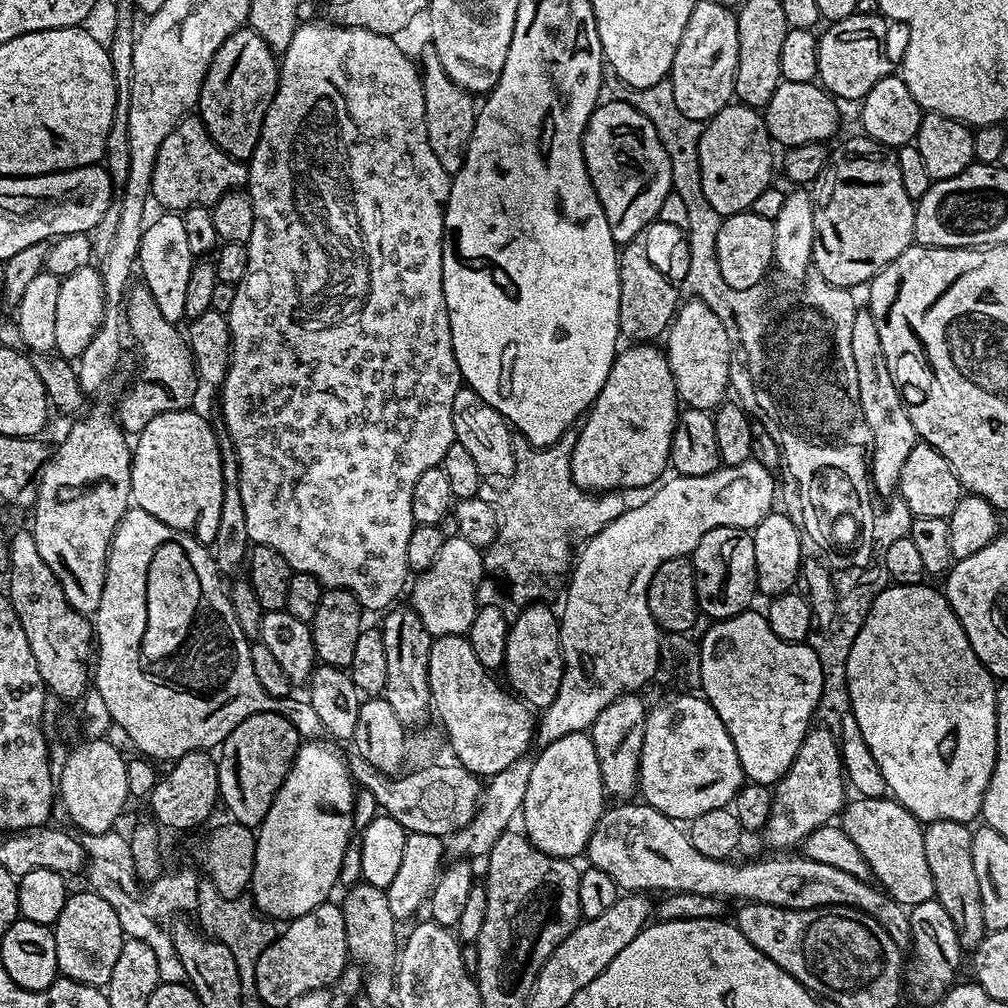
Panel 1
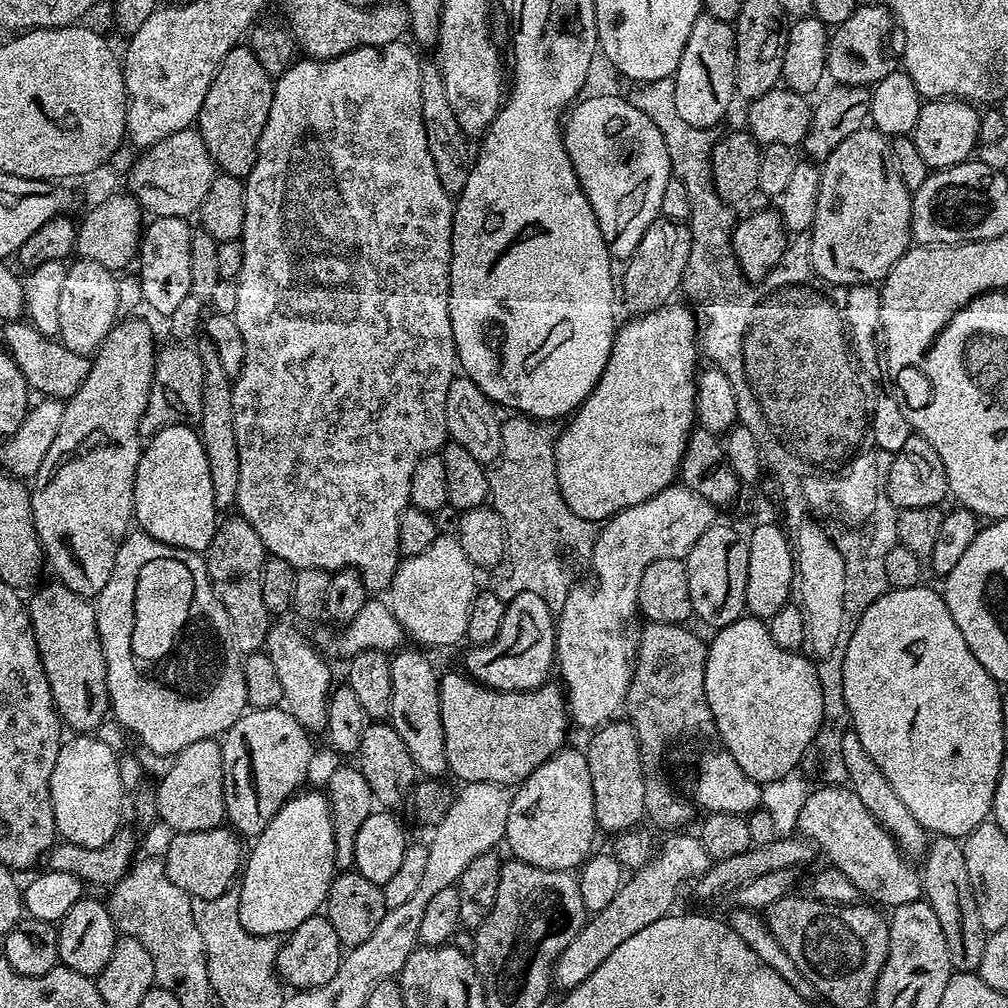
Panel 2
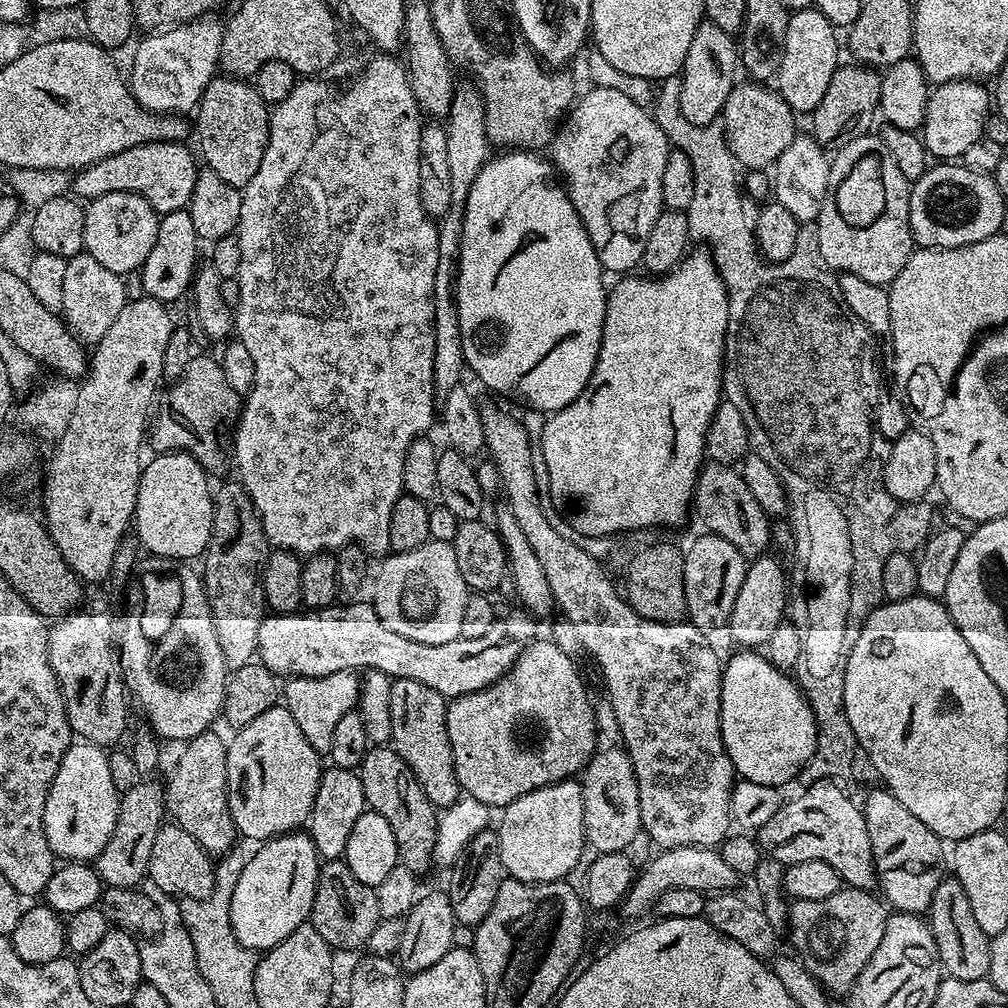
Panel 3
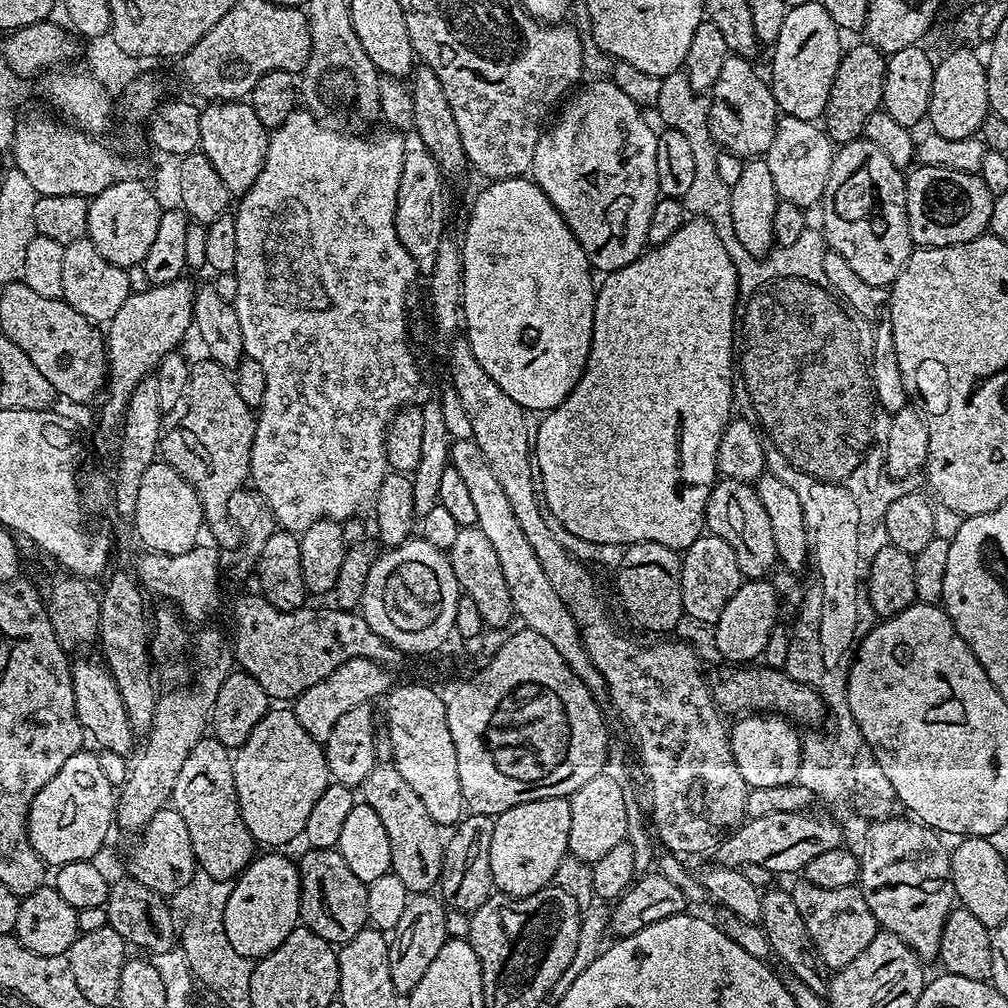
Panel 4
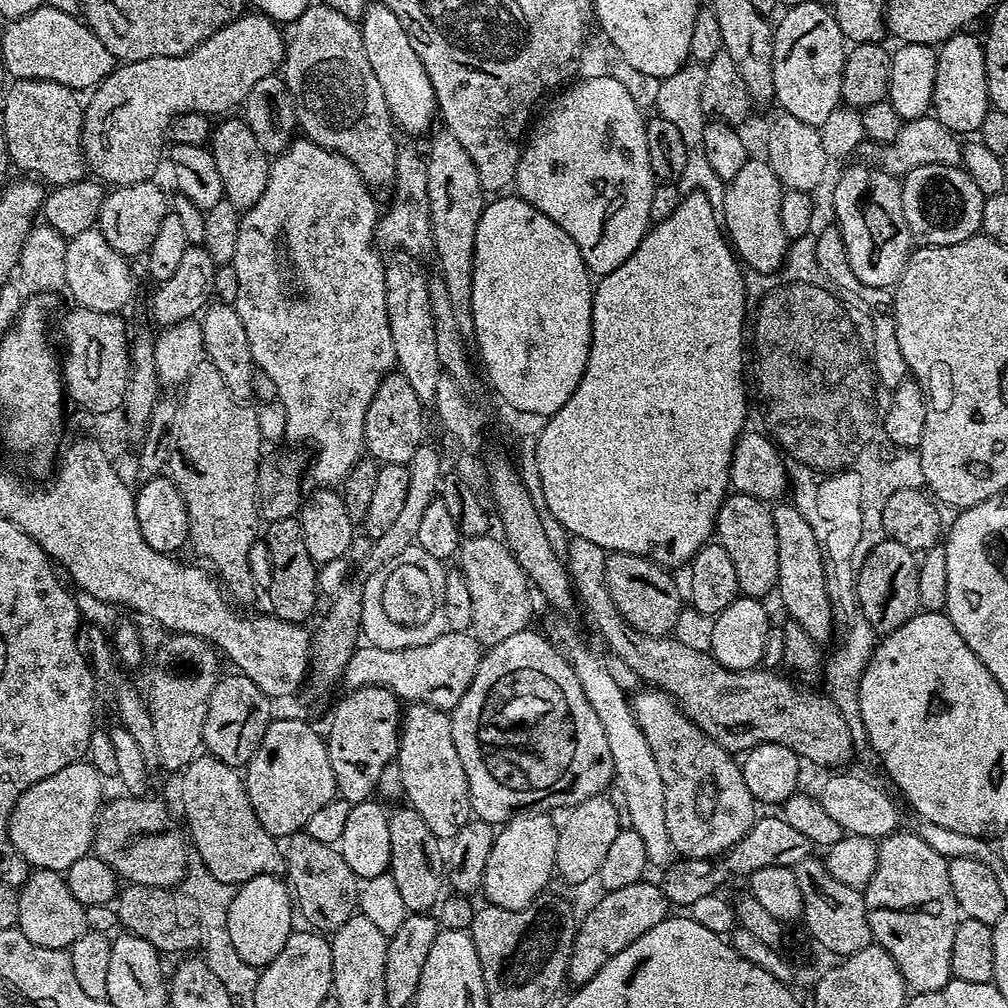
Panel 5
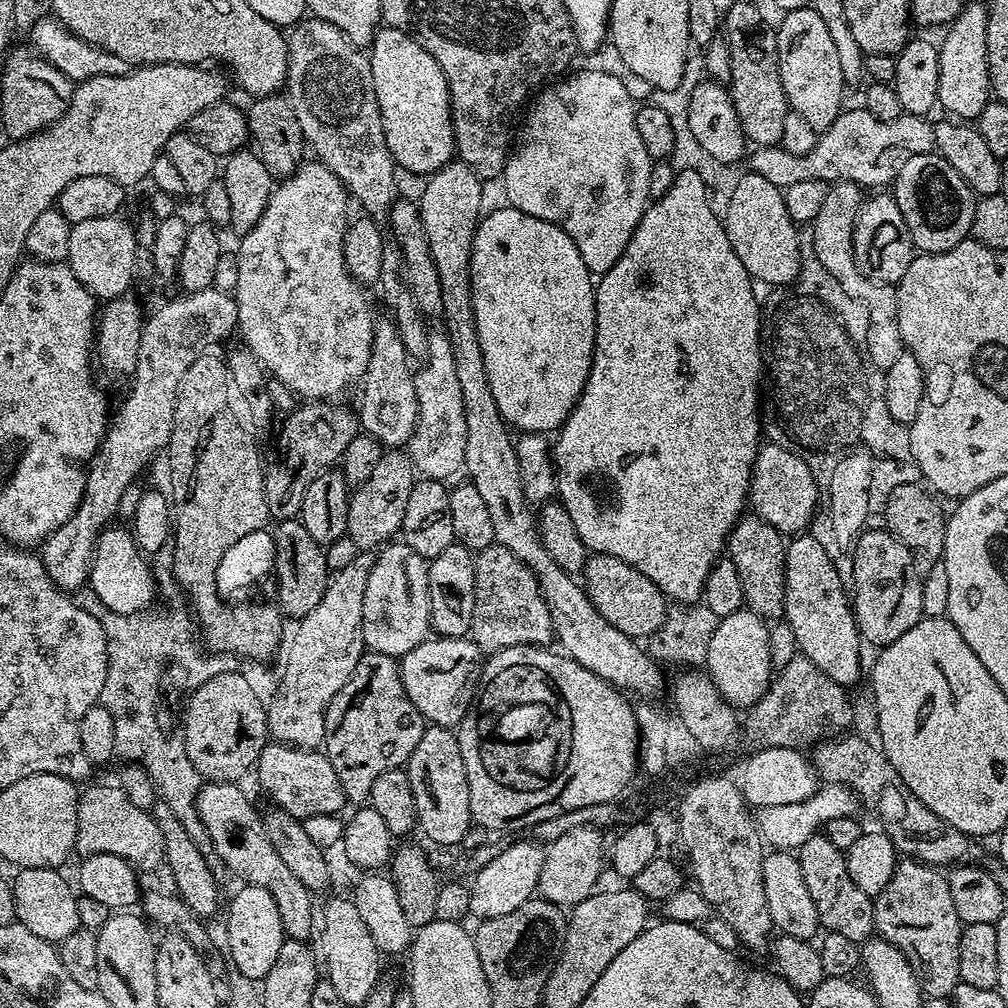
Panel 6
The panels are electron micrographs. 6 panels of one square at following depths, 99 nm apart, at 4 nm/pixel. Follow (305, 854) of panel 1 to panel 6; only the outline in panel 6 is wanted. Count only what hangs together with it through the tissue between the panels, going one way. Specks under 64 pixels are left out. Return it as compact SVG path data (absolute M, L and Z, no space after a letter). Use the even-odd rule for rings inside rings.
M243 885L241 892L228 904L226 925L226 952L230 964L237 973L255 982L262 982L270 974L270 966L278 958L278 949L285 940L282 918L278 918L278 906L266 890L258 886Z

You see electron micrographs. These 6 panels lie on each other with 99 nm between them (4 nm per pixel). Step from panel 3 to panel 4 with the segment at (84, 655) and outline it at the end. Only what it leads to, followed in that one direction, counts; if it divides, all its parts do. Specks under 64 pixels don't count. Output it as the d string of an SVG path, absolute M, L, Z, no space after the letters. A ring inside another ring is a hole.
M103 659L71 661L72 685L74 686L74 706L76 716L80 719L85 733L92 736L105 752L113 752L125 758L131 757L132 747L137 747L138 739L131 732L130 720L127 717L126 706L123 705L118 686L112 677L110 669Z

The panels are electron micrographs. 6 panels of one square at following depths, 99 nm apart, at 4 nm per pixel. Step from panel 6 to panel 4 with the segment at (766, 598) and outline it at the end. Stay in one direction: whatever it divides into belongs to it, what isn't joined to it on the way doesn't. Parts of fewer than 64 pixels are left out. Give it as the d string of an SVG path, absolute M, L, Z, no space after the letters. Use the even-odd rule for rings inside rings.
M717 479L708 499L704 522L711 535L722 538L722 542L728 543L730 550L734 550L734 558L738 561L738 570L744 580L763 580L772 567L777 567L770 518L752 484L744 484L741 480Z

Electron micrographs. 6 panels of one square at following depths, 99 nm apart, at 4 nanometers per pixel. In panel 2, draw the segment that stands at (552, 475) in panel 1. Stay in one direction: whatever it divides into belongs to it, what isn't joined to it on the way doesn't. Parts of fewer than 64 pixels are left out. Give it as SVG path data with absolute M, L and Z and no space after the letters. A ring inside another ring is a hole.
M508 414L500 421L500 433L502 434L502 449L500 459L488 471L488 493L491 507L499 514L504 522L504 530L507 538L507 550L505 559L512 569L502 580L502 584L495 585L493 590L504 601L510 601L520 593L534 593L549 607L554 616L560 615L569 590L574 583L567 564L561 554L562 550L572 545L578 538L586 522L570 510L565 499L558 490L558 478L556 477L556 437L557 425L552 422L541 422L523 414Z

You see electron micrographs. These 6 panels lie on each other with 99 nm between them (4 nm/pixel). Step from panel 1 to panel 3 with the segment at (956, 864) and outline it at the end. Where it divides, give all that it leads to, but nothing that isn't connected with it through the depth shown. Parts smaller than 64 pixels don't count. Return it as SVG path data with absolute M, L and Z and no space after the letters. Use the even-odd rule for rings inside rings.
M955 878L941 880L938 890L934 890L934 898L927 910L926 919L932 927L940 967L951 979L974 982L987 977L990 970L992 942L974 919L970 901L966 898L966 890L962 890L962 882L958 882Z

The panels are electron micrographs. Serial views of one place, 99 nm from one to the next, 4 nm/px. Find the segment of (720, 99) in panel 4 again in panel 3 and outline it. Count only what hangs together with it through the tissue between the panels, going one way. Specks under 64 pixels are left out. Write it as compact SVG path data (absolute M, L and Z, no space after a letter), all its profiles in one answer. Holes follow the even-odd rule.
M760 82L747 83L737 83L726 98L722 113L724 137L730 154L741 169L768 170L775 165L782 150L786 150L786 146L790 146L792 139L798 134L798 116L780 97L775 87L765 86Z

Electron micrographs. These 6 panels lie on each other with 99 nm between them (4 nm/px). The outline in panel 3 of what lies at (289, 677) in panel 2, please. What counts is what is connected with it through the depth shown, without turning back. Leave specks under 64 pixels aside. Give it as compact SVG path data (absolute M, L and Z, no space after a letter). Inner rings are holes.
M338 670L338 674L326 674L322 678L294 676L282 688L283 707L290 710L295 724L302 729L302 734L306 734L306 742L321 754L331 753L338 721L353 711L359 702L360 676L355 671Z

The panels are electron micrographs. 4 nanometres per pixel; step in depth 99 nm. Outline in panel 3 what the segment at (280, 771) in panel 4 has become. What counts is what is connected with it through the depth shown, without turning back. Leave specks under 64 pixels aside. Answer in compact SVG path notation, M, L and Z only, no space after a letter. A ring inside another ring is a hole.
M277 706L258 714L254 722L235 729L233 740L227 741L226 782L228 783L228 809L232 821L236 823L237 833L248 840L263 842L276 836L285 836L288 832L303 829L314 806L314 798L318 794L318 782L322 771L321 753L306 742L306 734L295 724L290 710Z

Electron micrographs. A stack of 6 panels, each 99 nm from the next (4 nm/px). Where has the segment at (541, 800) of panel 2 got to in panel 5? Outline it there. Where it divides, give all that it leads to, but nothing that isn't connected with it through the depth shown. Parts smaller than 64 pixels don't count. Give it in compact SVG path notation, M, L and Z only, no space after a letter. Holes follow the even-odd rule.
M531 812L525 816L515 816L497 831L482 877L488 904L506 910L525 908L543 893L540 891L551 882L552 876L554 880L560 829L557 821L552 819L551 815Z

